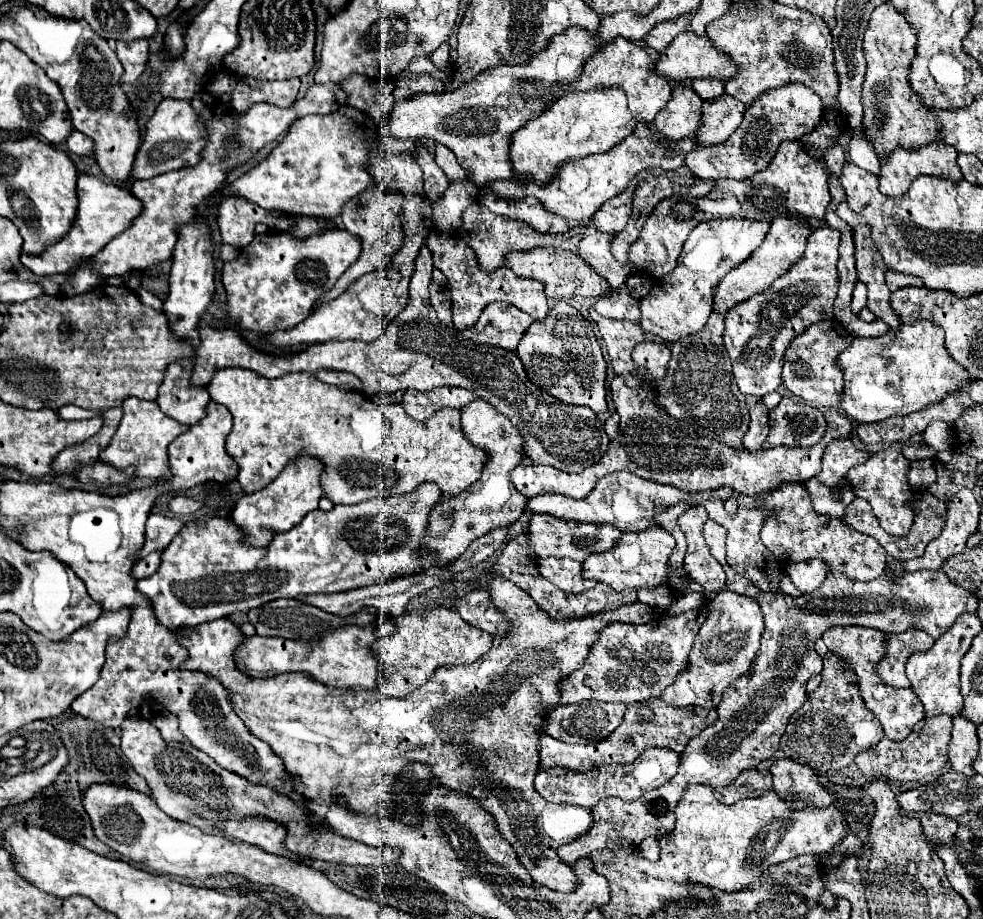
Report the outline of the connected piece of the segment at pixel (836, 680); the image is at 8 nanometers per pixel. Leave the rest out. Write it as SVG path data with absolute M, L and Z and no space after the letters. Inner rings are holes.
M827 654L823 658L821 684L815 692L807 694L801 710L793 714L785 726L785 756L797 760L817 772L841 770L849 766L855 756L883 738L883 728L879 720L865 708L865 702L859 696L855 672L837 656Z

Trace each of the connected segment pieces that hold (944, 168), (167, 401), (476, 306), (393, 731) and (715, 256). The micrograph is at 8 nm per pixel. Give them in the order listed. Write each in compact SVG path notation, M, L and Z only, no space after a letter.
M935 140L931 144L921 146L919 150L907 150L907 148L895 148L885 158L879 158L881 172L879 172L879 190L887 196L901 196L909 188L909 182L913 182L917 176L929 174L937 178L947 180L963 180L961 168L957 166L957 150L953 146L947 146L943 140Z
M195 358L171 362L165 368L165 376L157 396L159 408L177 422L183 422L185 426L201 422L207 416L207 404L211 402L207 388L195 386L191 382L193 366Z
M433 224L425 244L427 244L427 248L433 254L435 268L439 268L445 274L445 278L449 280L453 324L459 330L473 326L477 322L483 306L487 306L491 302L509 302L509 304L517 306L519 310L527 312L535 320L543 320L545 318L545 314L549 310L549 304L547 304L547 298L543 294L543 284L541 282L531 280L531 278L519 278L505 266L497 268L495 272L483 272L479 268L479 264L477 264L475 252L467 246L467 242L463 242L457 234L437 232L433 228Z
M485 568L483 572L479 572L477 590L487 590L491 604L509 620L507 634L495 636L491 650L473 664L437 668L423 686L419 686L405 698L387 698L379 690L327 686L305 672L253 678L243 670L235 668L235 650L243 644L245 634L227 618L205 622L203 626L195 628L181 628L181 644L189 650L189 660L183 662L183 670L201 670L215 676L231 692L231 702L237 716L257 738L269 742L271 748L281 754L287 772L299 776L297 784L303 786L305 798L317 802L319 806L327 806L333 794L341 794L341 798L355 812L361 814L379 814L379 810L393 810L391 790L397 774L407 768L409 760L425 762L433 768L433 782L443 784L451 790L467 792L483 802L483 808L487 808L495 816L499 832L503 834L503 838L507 838L507 842L511 842L511 846L519 854L519 860L523 862L523 866L527 866L535 882L551 886L559 892L575 890L575 876L571 872L571 866L563 864L557 858L555 850L559 844L567 844L579 838L583 830L591 828L592 811L577 804L547 802L535 790L533 780L539 762L539 744L535 742L535 738L539 734L539 726L543 724L543 718L537 714L545 708L553 708L559 702L557 682L583 664L587 650L591 648L591 644L595 644L595 638L599 638L599 630L607 622L651 622L655 612L647 604L633 602L591 616L553 620L549 614L545 614L545 610L535 604L535 600L531 600L527 592L523 592L501 574L491 572L493 568Z
M741 218L711 220L707 224L699 224L689 234L677 268L671 274L659 278L653 284L651 292L639 300L639 326L645 332L663 338L665 342L677 342L683 336L699 332L707 324L707 318L713 310L713 296L719 280L759 248L759 244L765 240L767 230L769 222L751 222Z

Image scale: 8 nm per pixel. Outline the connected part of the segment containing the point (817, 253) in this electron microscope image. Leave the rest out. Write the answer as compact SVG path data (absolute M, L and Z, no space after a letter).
M829 226L813 230L803 256L779 276L767 292L751 296L727 312L723 344L733 364L735 382L745 396L753 394L763 398L775 392L781 384L781 360L791 338L803 334L803 330L823 318L833 318L839 236L841 234Z

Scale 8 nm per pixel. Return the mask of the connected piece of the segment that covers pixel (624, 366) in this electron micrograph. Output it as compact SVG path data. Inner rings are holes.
M594 308L589 309L589 314L599 326L599 332L607 344L607 352L611 356L611 366L615 374L635 374L637 368L631 360L631 350L641 340L651 340L637 324L631 326L627 320L609 320L599 316Z

